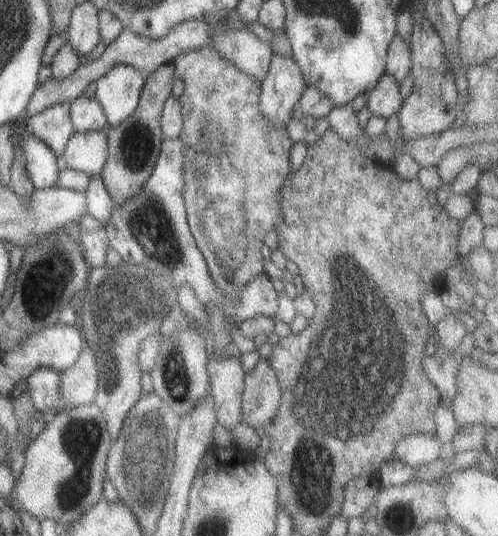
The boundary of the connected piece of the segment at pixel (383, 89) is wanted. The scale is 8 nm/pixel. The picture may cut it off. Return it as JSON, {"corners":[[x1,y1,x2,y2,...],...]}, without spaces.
{"corners":[[387,74,378,78,377,83,367,92,365,107,370,115,387,119,400,110,402,97,399,95,398,83]]}

